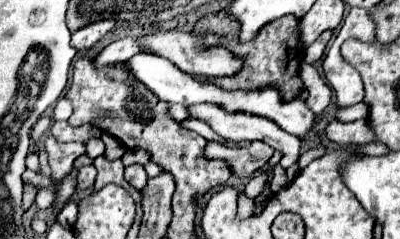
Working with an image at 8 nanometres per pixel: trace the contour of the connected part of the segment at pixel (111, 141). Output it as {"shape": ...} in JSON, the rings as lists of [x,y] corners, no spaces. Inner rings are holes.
{"shape":[[[103,133],[101,139],[105,144],[104,155],[111,161],[121,158],[127,150],[125,145],[112,135]]]}

